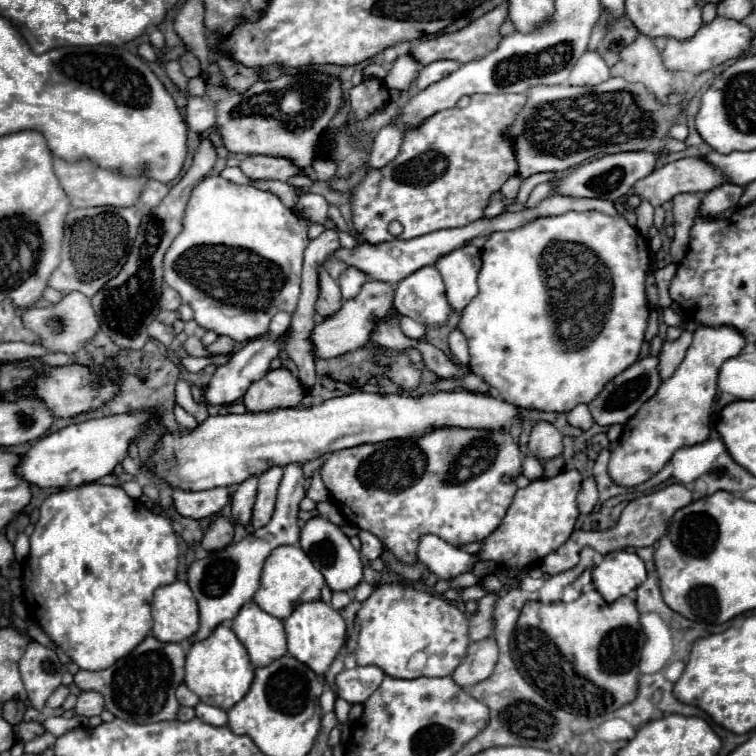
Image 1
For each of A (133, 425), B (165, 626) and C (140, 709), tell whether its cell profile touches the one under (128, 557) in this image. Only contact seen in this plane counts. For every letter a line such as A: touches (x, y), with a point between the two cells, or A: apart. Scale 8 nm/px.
A: touches (82, 485)
B: touches (151, 603)
C: touches (118, 659)

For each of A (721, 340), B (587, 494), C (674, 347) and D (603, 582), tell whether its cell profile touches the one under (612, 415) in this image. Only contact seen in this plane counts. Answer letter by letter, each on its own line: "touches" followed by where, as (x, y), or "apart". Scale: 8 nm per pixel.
A: touches (643, 403)
B: apart
C: touches (657, 368)
D: apart

